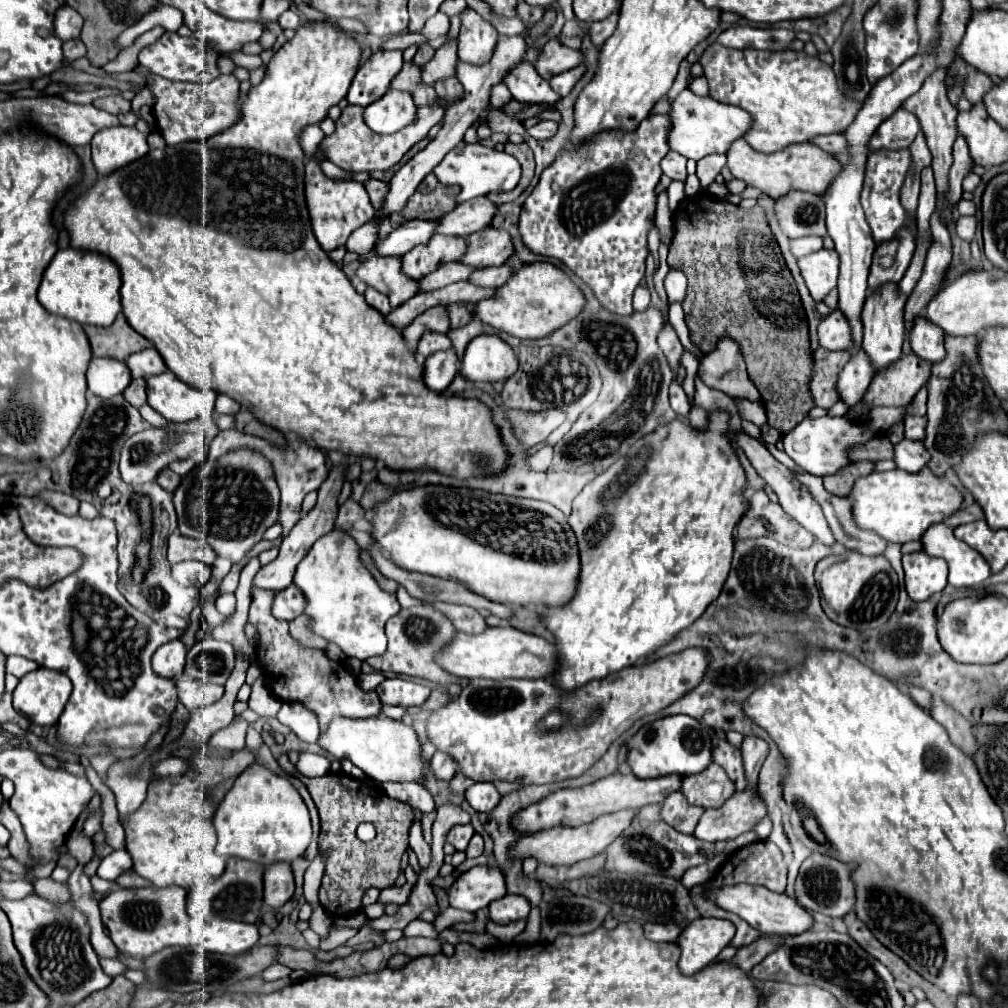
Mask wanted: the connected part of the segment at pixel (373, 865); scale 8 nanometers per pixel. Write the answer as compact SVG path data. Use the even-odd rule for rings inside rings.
M286 754L278 758L278 764L288 774L298 776L298 780L306 784L306 788L308 788L308 792L310 792L310 796L312 796L312 800L314 800L314 804L320 812L322 830L320 830L318 844L320 844L320 850L326 856L326 872L324 872L322 886L320 886L320 904L324 906L324 910L328 910L334 916L350 916L350 914L354 914L362 908L362 896L368 888L376 886L376 888L384 890L388 886L394 886L396 876L400 872L400 858L408 848L408 828L412 824L410 806L400 802L400 800L386 796L382 790L374 788L372 782L356 780L356 778L344 774L344 772L330 772L330 774L320 776L320 778L308 778L308 776L302 776L302 774L296 772L296 768L292 766L292 762L288 760ZM360 822L372 822L374 824L376 838L372 842L360 842L356 838L356 828L358 828Z

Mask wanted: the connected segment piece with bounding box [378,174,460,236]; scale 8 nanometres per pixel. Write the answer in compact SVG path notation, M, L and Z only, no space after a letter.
M428 174L420 182L418 190L408 198L406 206L400 212L394 212L382 220L382 224L378 226L378 236L388 236L392 230L414 218L432 220L450 212L456 206L458 190L460 188L446 186L434 174Z

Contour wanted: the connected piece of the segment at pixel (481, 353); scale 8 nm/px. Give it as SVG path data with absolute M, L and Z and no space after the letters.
M482 334L474 338L464 352L458 374L470 382L504 382L518 368L514 350L498 336Z

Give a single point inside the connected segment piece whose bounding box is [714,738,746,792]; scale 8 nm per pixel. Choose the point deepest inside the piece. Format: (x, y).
(727, 756)

